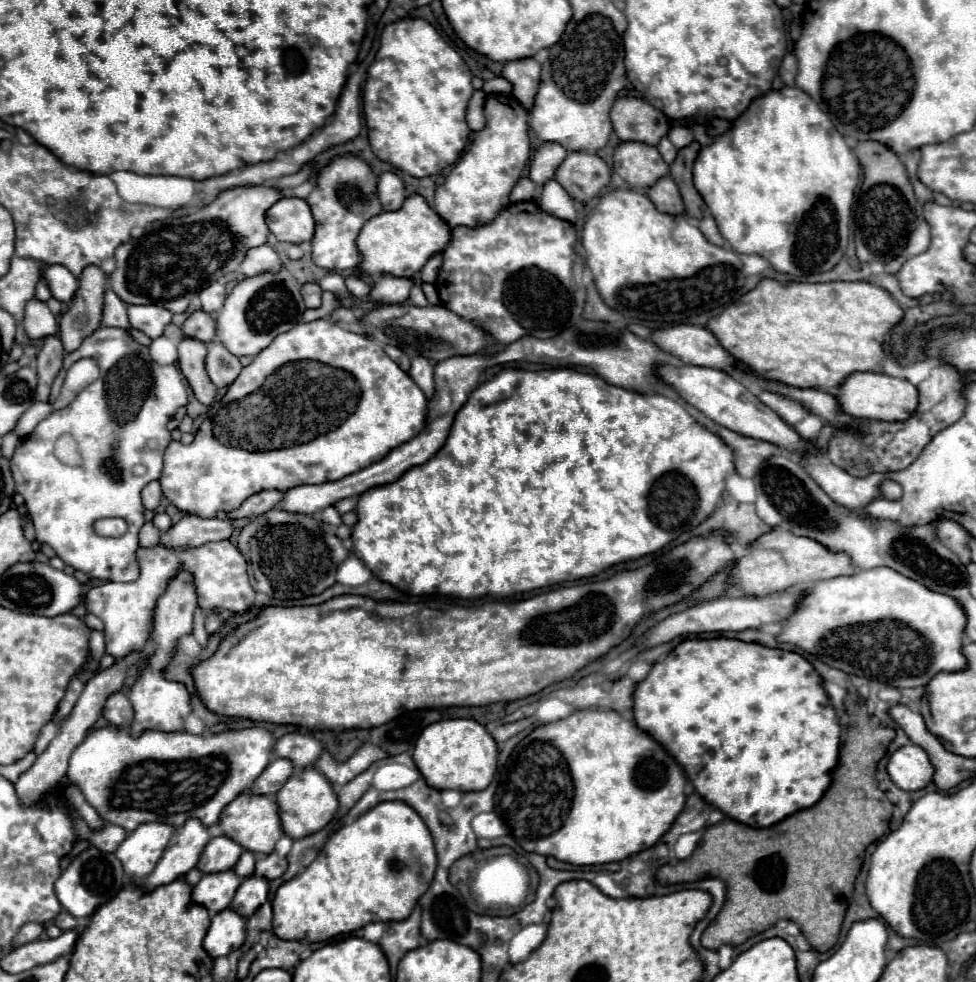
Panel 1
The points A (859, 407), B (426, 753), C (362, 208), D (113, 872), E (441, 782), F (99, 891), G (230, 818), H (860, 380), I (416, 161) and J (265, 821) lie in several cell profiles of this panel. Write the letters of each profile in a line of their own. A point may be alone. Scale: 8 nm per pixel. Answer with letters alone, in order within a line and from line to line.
A H
B E
C
D F
G J
I

